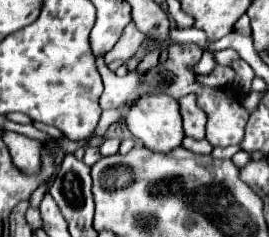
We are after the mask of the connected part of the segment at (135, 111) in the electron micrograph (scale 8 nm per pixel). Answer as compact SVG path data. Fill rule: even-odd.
M144 93L144 95L140 95L138 101L128 109L126 123L128 123L128 129L132 131L132 135L136 139L140 139L144 147L148 147L156 153L168 153L174 147L178 147L184 139L178 101L174 101L172 97L166 97L166 93Z

